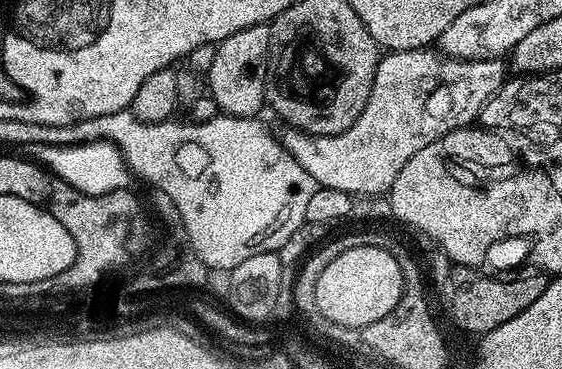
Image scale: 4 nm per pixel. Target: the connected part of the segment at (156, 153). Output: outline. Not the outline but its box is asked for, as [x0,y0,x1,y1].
[96,110,319,271]

